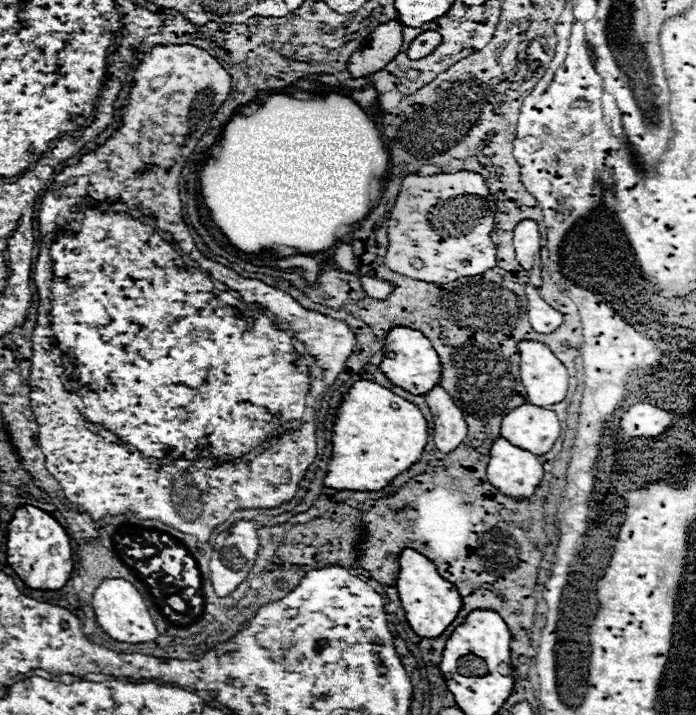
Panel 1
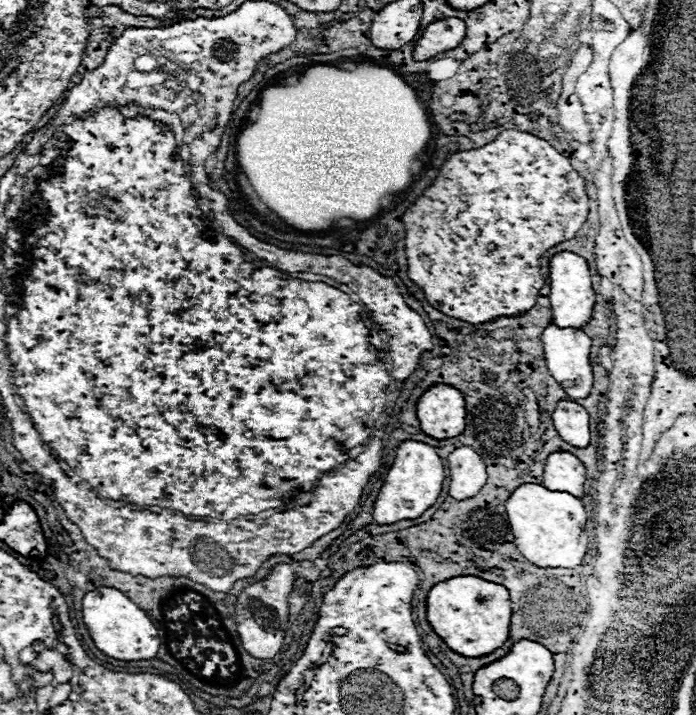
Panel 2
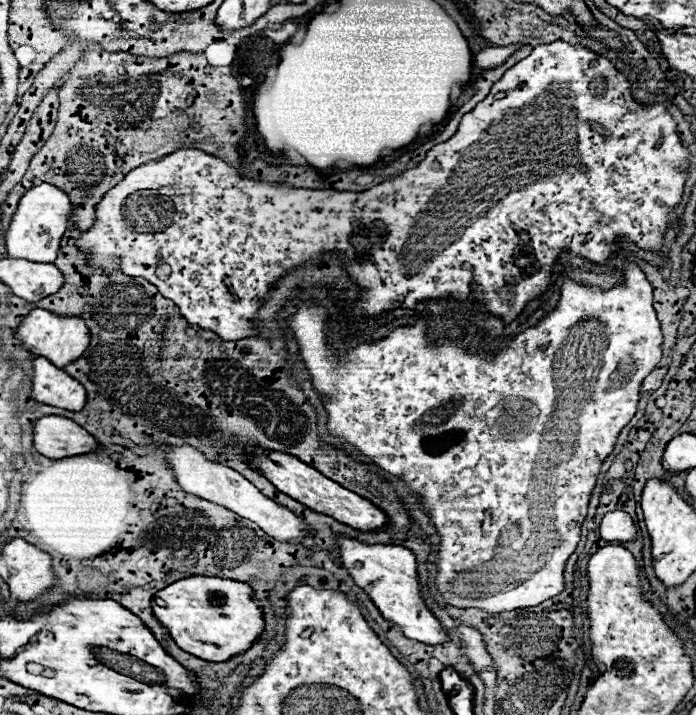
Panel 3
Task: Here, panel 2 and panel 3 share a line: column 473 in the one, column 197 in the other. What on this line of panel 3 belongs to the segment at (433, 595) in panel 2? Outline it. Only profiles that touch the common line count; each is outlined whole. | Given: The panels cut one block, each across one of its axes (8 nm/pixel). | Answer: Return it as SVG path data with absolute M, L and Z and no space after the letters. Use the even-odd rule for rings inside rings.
M182 578L160 590L160 594L152 598L150 606L162 628L184 652L210 662L224 662L248 650L264 630L262 610L252 598L252 588L230 578Z

